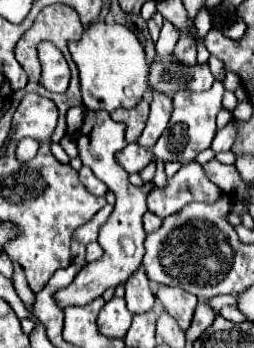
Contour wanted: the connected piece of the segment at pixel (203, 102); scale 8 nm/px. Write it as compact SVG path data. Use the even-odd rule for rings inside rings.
M215 80L213 88L209 92L189 92L181 90L173 94L173 114L171 120L157 140L153 154L163 160L163 162L181 162L187 164L195 160L195 156L211 146L211 140L215 136L215 116L221 110L221 100L223 100L223 84L221 80Z

